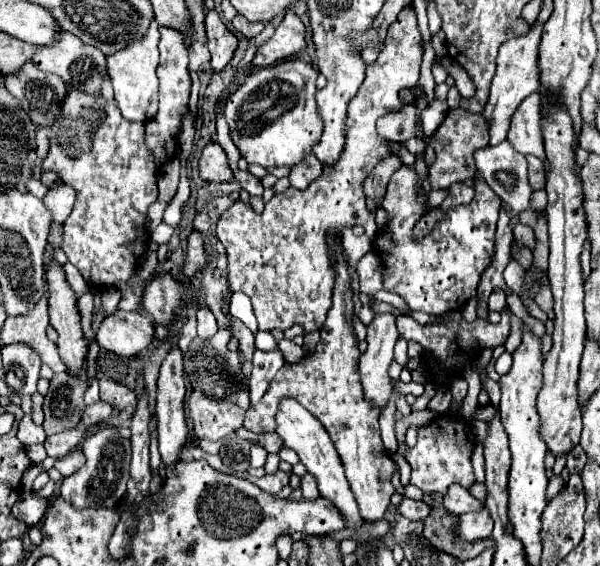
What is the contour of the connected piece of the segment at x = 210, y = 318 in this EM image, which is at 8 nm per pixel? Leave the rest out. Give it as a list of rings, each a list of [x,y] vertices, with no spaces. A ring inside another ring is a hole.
[[[206,306],[198,308],[198,336],[200,338],[210,338],[212,334],[216,334],[218,324],[214,314],[210,314],[210,310],[206,310]]]

